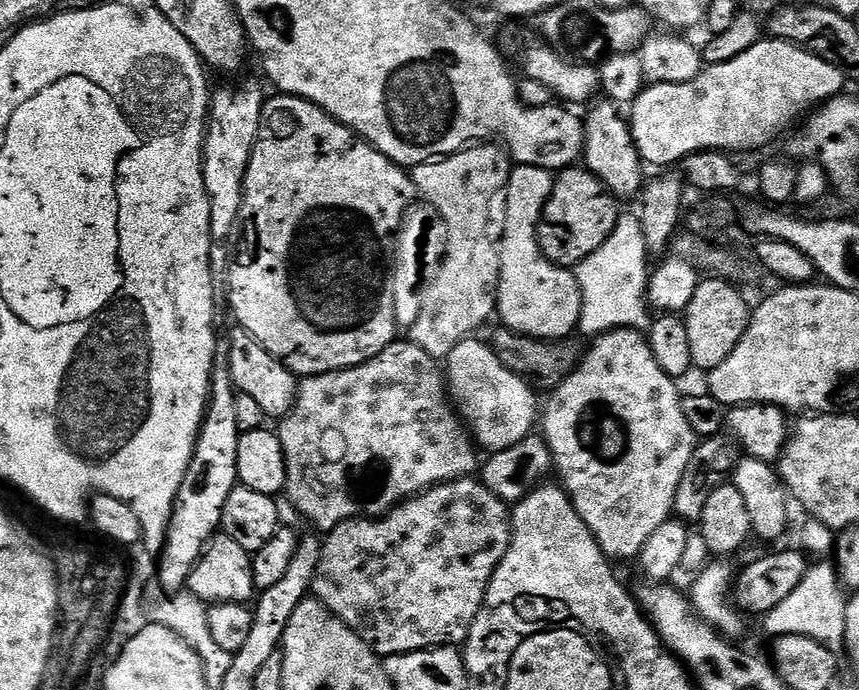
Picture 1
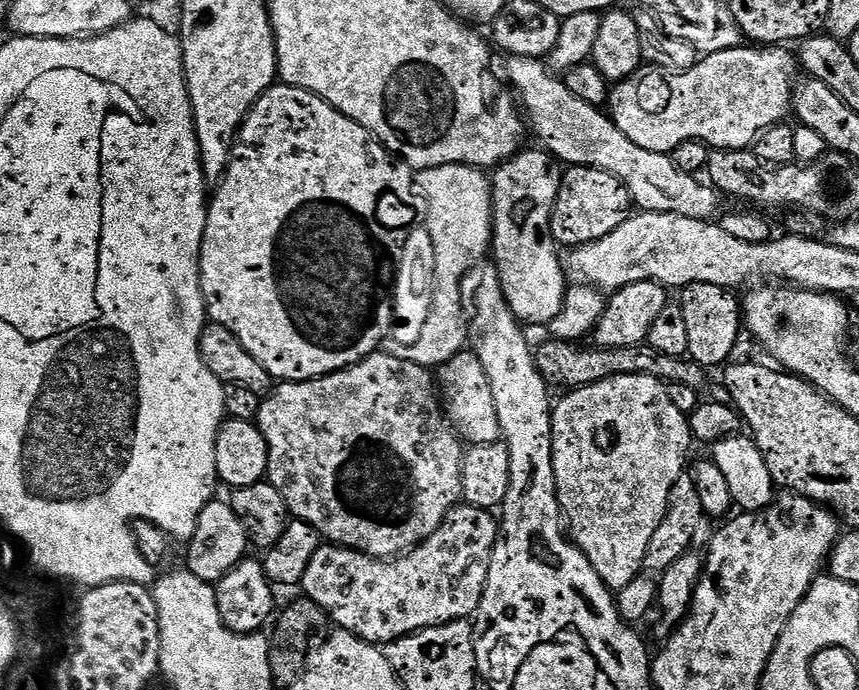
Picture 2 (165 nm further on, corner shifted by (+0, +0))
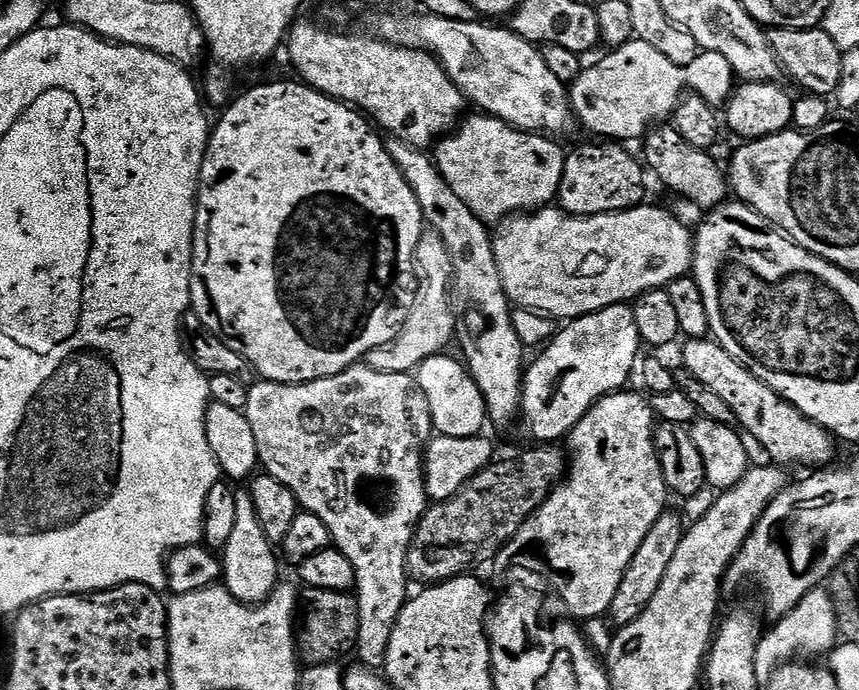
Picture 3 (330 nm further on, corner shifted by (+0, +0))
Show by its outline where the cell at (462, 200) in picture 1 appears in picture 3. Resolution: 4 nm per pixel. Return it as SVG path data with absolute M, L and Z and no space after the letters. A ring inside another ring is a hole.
M429 231L420 239L416 251L416 297L414 310L395 340L386 346L370 350L366 357L369 368L382 370L382 374L415 373L426 358L434 358L445 351L448 343L453 343L456 335L457 313L454 311L454 281L452 279L452 259L448 248L437 232Z

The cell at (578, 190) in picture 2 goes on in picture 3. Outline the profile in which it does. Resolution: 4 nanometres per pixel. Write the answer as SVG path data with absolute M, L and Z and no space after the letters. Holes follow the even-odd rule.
M620 142L584 144L564 157L564 173L558 193L558 204L572 216L601 216L607 212L624 212L645 203L646 168L627 152Z

